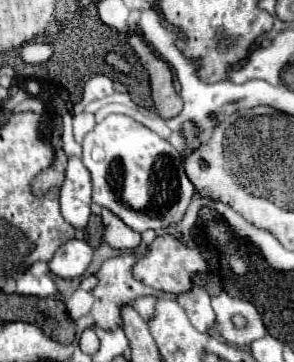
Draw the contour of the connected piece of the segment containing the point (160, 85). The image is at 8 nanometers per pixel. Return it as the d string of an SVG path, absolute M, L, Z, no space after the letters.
M138 35L130 37L130 45L134 47L136 55L140 57L142 65L146 67L150 75L150 85L152 85L152 99L156 113L164 119L172 119L182 111L182 99L174 91L172 85L172 71L166 61L162 61Z

